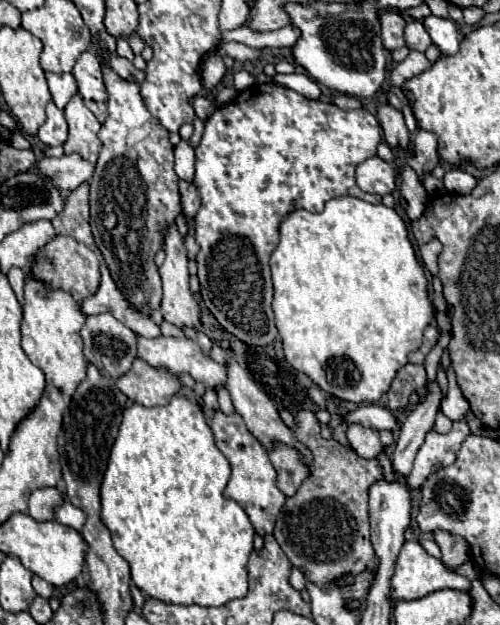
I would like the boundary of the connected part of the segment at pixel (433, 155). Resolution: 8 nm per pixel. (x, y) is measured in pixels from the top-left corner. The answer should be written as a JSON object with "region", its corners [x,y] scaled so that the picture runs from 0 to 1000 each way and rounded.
{"region":[[[836,208],[832,221],[828,221],[828,240],[820,246],[812,246],[812,259],[816,266],[840,282],[840,288],[848,282],[856,282],[864,275],[864,269],[880,259],[876,253],[876,240],[872,240],[872,214],[852,211],[852,208]]]}

